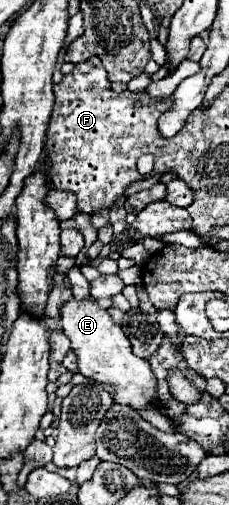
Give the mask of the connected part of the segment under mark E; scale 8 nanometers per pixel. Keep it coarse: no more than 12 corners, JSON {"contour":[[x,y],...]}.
{"contour":[[94,298],[60,308],[78,372],[158,408],[154,374]]}

